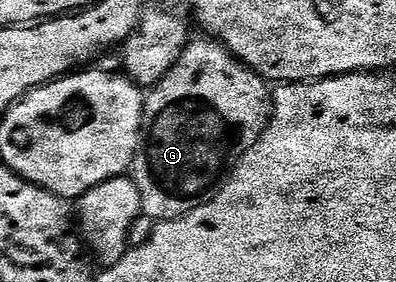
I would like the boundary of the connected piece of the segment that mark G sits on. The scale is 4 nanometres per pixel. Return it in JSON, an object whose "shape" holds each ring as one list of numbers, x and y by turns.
{"shape":[[206,36,199,39,199,42,186,43,172,72,168,72,168,76,153,86,144,98,140,139,144,149,140,148,134,154,132,177,140,192,142,213,155,223,183,218,188,212,211,202,239,160,260,141,274,112,271,83,255,70,248,69,221,42]]}

